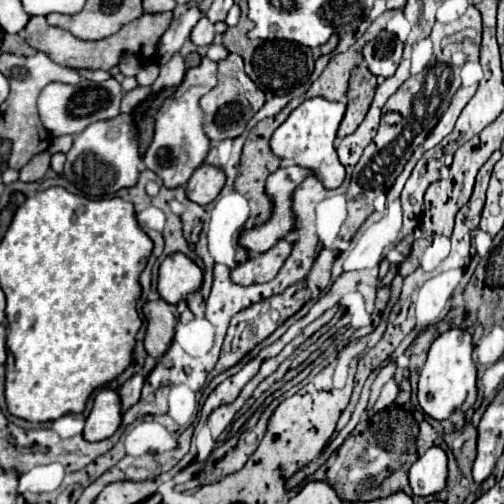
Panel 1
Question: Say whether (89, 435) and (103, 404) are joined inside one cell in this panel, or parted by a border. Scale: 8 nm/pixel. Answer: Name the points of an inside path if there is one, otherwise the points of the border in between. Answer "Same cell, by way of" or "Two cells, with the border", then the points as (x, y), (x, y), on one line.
Same cell, by way of (97, 422)

